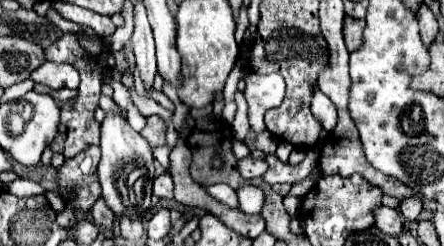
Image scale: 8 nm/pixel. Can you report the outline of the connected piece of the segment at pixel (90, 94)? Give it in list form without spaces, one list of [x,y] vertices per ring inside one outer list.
[[[62,33],[62,37],[58,37],[54,41],[54,45],[44,49],[46,61],[60,61],[60,63],[70,63],[72,67],[78,69],[80,73],[80,87],[78,87],[78,95],[64,101],[60,107],[60,121],[68,127],[66,133],[66,145],[64,145],[64,157],[70,159],[76,153],[80,153],[86,145],[90,143],[98,143],[100,141],[100,123],[94,121],[94,111],[98,109],[98,99],[100,99],[100,87],[104,83],[104,73],[110,69],[108,59],[112,55],[110,47],[102,41],[102,39],[90,39],[86,33]]]

